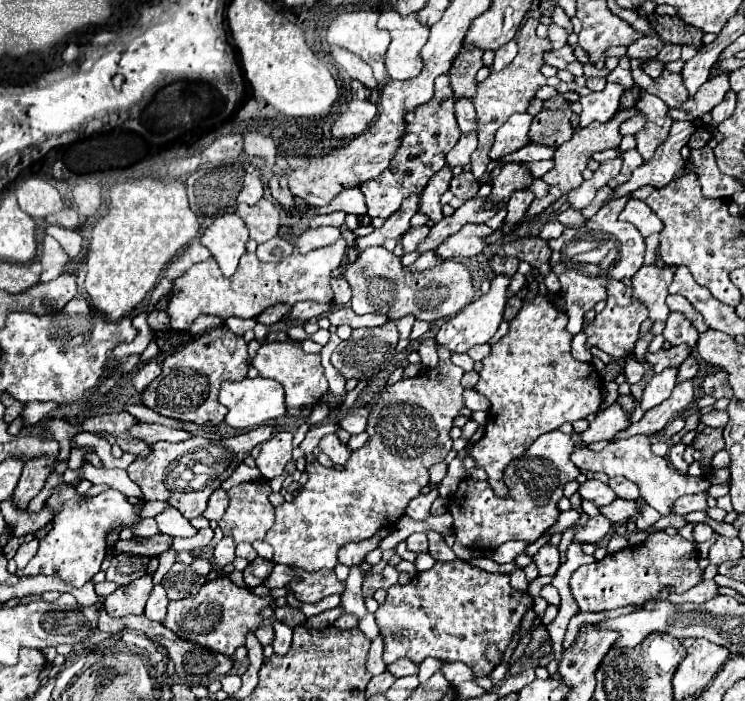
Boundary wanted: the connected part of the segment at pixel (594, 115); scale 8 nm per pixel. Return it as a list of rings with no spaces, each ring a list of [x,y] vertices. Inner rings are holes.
[[[606,83],[604,91],[600,93],[588,93],[586,97],[580,97],[582,113],[580,113],[580,127],[588,127],[594,121],[606,123],[614,117],[614,113],[620,107],[622,87],[618,83]]]

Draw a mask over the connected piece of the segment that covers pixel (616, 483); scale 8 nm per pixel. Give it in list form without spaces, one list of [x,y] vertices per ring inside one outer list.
[[[612,477],[612,479],[608,481],[608,485],[610,485],[610,487],[614,489],[614,493],[616,493],[618,497],[622,497],[622,499],[632,499],[632,497],[624,497],[624,495],[634,495],[634,501],[640,499],[638,487],[636,487],[632,481],[628,481],[626,477]]]

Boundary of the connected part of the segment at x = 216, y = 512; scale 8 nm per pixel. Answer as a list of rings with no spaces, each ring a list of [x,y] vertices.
[[[218,487],[218,489],[210,495],[208,507],[206,507],[206,511],[204,511],[202,515],[204,515],[206,519],[210,519],[210,521],[218,521],[218,519],[222,519],[226,507],[228,507],[228,493],[226,493],[222,487]]]

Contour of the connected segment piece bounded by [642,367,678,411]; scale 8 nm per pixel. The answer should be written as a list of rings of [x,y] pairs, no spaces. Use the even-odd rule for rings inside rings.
[[[668,367],[662,373],[654,375],[652,381],[646,385],[644,395],[642,395],[642,409],[648,411],[652,407],[656,407],[658,403],[666,401],[668,395],[672,393],[674,385],[676,385],[676,377],[678,377],[678,369],[676,367]]]

